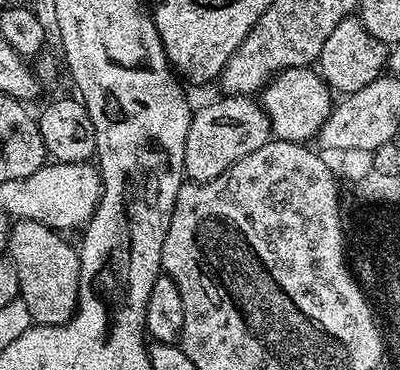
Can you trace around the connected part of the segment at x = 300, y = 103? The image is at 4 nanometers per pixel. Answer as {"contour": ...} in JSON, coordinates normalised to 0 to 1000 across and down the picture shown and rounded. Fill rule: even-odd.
{"contour":[[[775,181],[710,186],[685,205],[650,249],[650,281],[675,319],[675,349],[688,376],[723,386],[773,389],[793,368],[830,292],[830,249],[803,200]]]}

